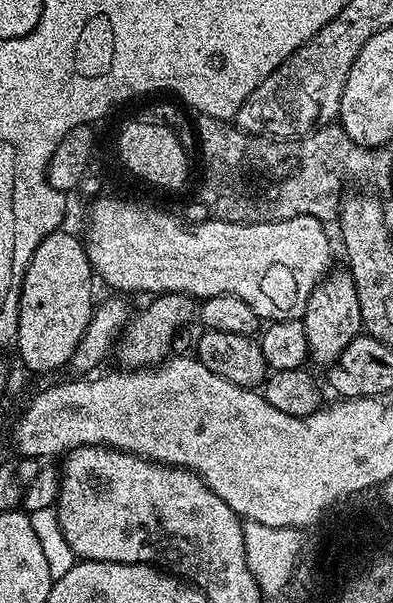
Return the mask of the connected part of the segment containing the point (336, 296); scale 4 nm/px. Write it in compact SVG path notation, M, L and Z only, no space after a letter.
M345 268L336 269L327 272L317 287L310 292L304 314L306 338L310 348L309 360L322 367L329 367L342 354L344 347L348 347L348 343L352 343L352 339L359 336L364 329L356 283Z

